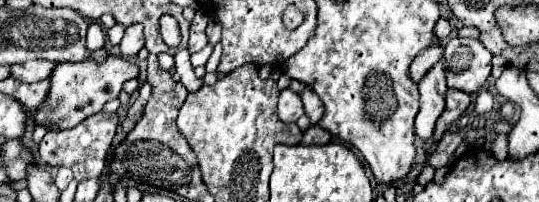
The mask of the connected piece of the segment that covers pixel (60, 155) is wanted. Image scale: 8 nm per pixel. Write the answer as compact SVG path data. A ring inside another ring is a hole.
M98 112L84 120L84 124L78 124L72 130L62 130L62 132L46 132L42 142L38 144L38 156L42 162L50 166L66 166L74 172L74 180L90 180L102 174L104 170L104 160L106 160L106 150L110 148L118 128L118 116L116 114L106 114Z

